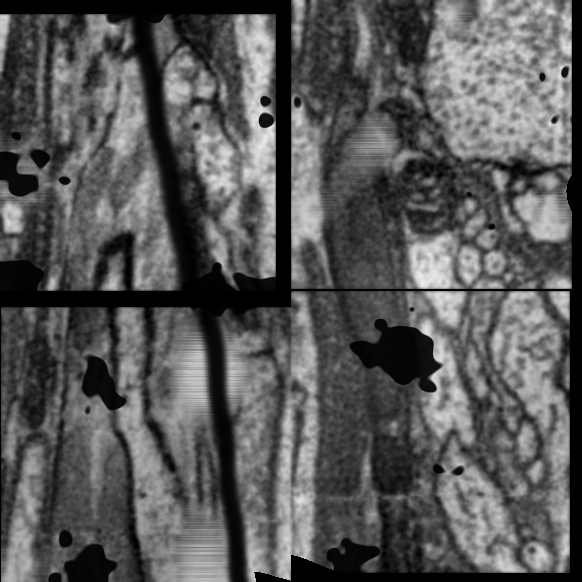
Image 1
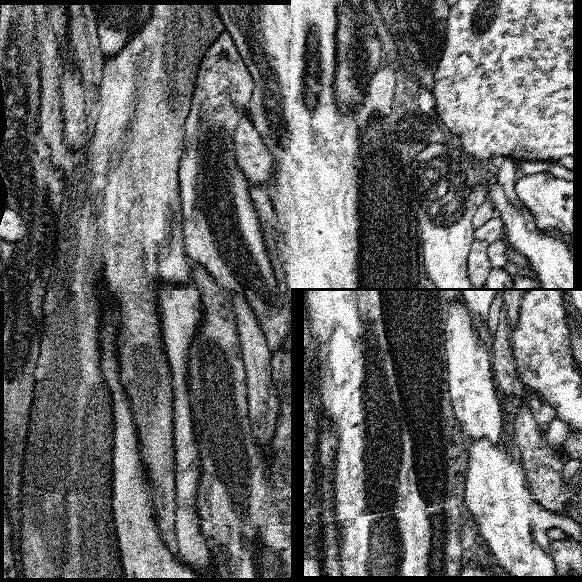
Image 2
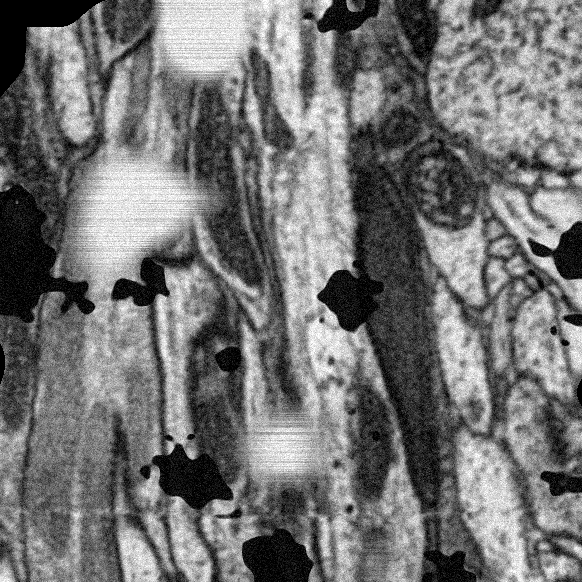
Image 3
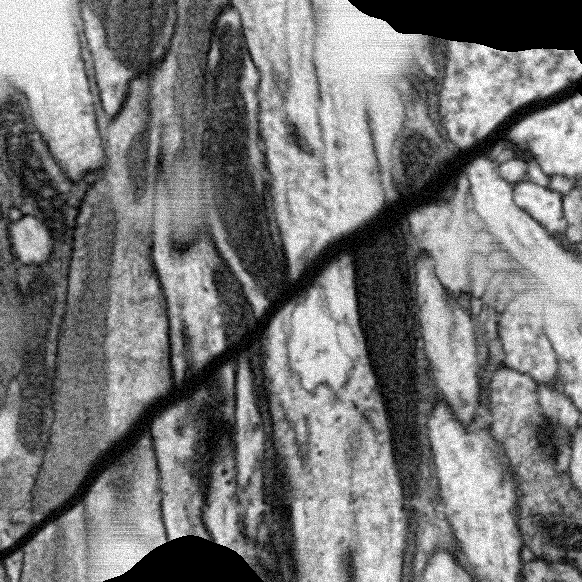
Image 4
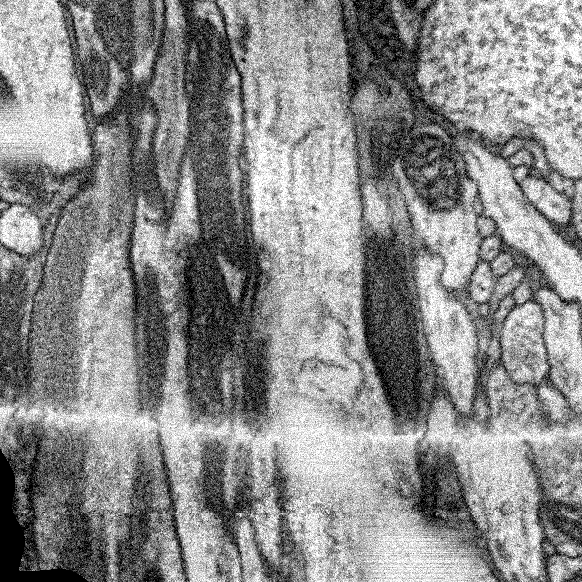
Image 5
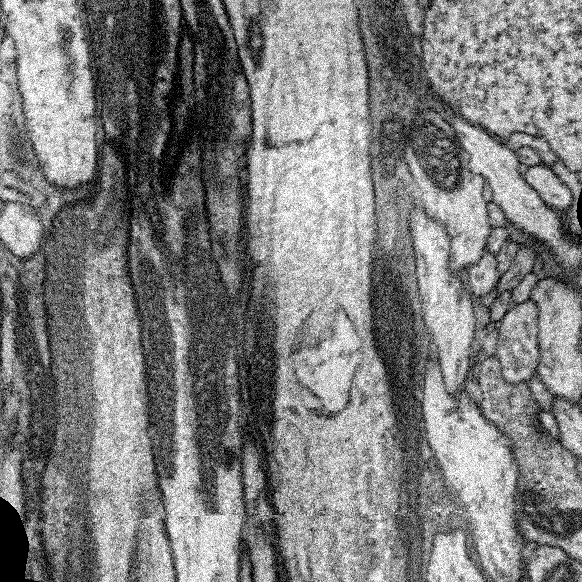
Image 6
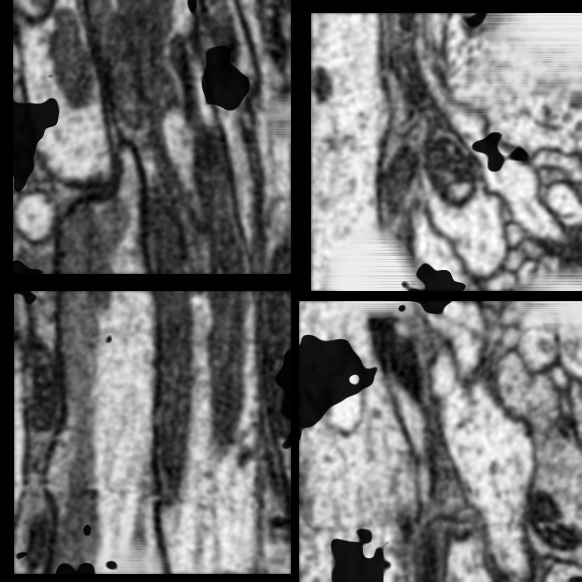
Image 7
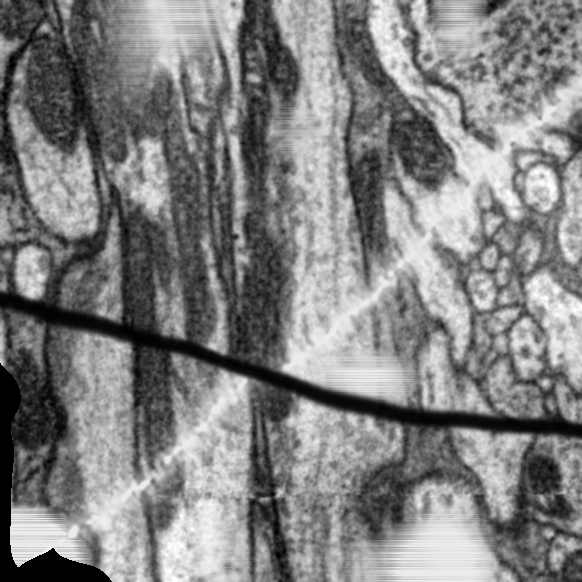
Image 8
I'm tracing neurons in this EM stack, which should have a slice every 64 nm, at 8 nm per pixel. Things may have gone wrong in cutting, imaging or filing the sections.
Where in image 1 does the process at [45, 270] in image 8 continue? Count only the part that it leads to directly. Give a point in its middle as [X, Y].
[13, 224]

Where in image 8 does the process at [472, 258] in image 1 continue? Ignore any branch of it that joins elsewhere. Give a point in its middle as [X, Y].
[482, 291]

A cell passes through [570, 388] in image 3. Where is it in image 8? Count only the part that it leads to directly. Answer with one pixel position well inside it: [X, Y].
[527, 344]

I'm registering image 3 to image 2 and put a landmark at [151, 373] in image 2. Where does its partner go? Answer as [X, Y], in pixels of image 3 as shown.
[147, 377]

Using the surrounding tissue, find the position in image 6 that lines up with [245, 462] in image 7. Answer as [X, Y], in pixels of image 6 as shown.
[231, 467]

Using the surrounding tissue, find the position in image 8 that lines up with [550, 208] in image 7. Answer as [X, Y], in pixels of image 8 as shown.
[531, 195]

